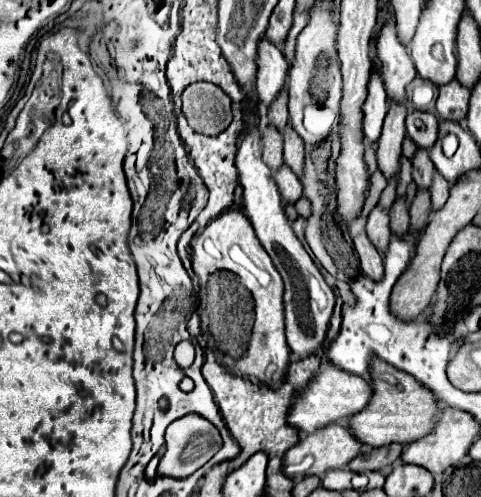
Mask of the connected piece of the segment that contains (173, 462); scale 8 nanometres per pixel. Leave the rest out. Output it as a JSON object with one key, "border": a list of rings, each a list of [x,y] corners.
{"border":[[[184,415],[176,421],[172,421],[166,429],[166,451],[160,459],[158,465],[158,475],[160,477],[174,477],[174,479],[184,479],[188,475],[192,475],[196,469],[200,469],[202,465],[206,465],[222,447],[222,437],[218,433],[218,429],[208,423],[208,419],[204,419],[202,415]]]}

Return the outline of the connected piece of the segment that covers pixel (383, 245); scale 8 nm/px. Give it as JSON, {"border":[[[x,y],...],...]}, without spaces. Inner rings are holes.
{"border":[[[376,207],[376,209],[368,215],[366,233],[368,233],[368,239],[372,241],[372,245],[374,245],[380,253],[386,253],[386,249],[388,249],[388,241],[390,241],[388,213],[382,211],[380,207]]]}

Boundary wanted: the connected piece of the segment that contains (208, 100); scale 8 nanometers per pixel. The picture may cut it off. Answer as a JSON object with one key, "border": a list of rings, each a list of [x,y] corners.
{"border":[[[190,83],[182,91],[182,115],[196,133],[218,135],[232,121],[230,99],[214,83]]]}

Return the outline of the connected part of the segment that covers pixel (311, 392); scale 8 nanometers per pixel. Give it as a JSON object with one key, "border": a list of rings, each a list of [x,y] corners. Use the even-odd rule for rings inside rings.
{"border":[[[324,361],[320,371],[316,373],[316,377],[312,379],[312,383],[306,385],[296,395],[292,409],[290,409],[290,415],[288,415],[288,423],[304,433],[314,433],[330,423],[350,419],[352,415],[356,415],[358,411],[362,411],[368,405],[372,395],[374,395],[374,389],[372,389],[370,381],[362,379],[360,375],[338,369],[336,365]]]}

